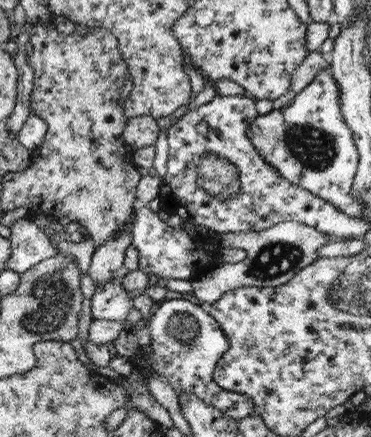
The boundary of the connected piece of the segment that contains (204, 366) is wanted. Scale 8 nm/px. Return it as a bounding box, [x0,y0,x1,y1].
[144,298,253,421]

